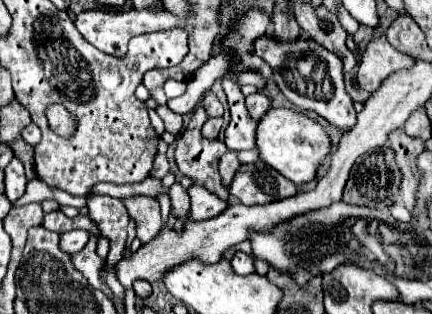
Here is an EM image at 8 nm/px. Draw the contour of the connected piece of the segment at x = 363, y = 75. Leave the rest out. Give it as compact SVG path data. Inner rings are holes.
M385 35L376 36L374 40L370 40L366 52L362 54L358 84L360 88L374 92L374 88L378 88L378 84L382 84L382 80L390 76L390 72L396 72L398 68L410 68L413 64L414 59L392 48Z

